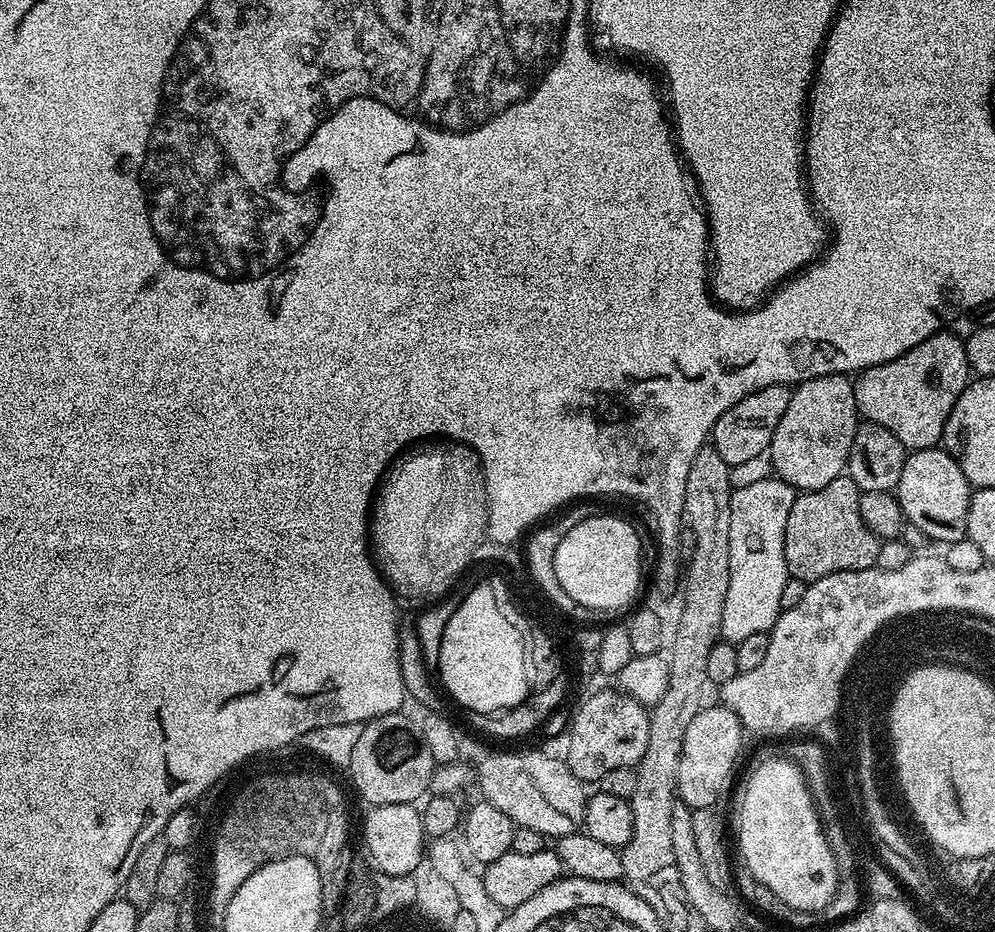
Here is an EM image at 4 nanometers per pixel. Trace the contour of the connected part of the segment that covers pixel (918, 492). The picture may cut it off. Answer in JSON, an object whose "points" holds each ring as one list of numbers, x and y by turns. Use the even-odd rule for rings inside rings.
{"points":[[940,446,909,451,902,466,902,478,894,489,894,495,904,511,905,521,911,527,913,524,922,535,941,540,944,546,965,539,972,493,973,489,966,474,962,474,958,462]]}

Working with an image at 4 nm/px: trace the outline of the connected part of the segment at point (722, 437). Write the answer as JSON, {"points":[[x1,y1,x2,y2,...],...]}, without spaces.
{"points":[[775,384,762,386,762,390,754,390,754,394,746,394,742,402,730,406,730,410,718,418,710,437,711,447,722,454,722,462,731,466,765,455,772,445,774,430,778,430,778,421,782,419,782,414,786,414,786,406,790,406,791,397,792,388,789,385]]}

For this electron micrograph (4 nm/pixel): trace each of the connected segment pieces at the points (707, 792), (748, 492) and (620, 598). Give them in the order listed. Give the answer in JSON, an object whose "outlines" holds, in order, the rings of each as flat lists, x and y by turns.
{"outlines":[[[706,706,686,730,686,742,682,742,682,758,678,762,676,790,679,799,691,809,716,808,719,800,728,792,732,775,736,772,736,759,744,744,746,729,729,708]],[[769,478,733,491,730,498,730,590,726,594,726,610,722,610,721,637,735,645,752,634,771,633,782,611,782,589,790,579,786,566,786,518,794,506,798,492,785,480]],[[585,515,584,520,578,522,566,538,562,538,558,550,554,550,554,574,558,574,562,590,566,590,575,603,586,606,593,613,612,612,615,608,626,607,640,588,640,536,635,526,620,516]]]}

